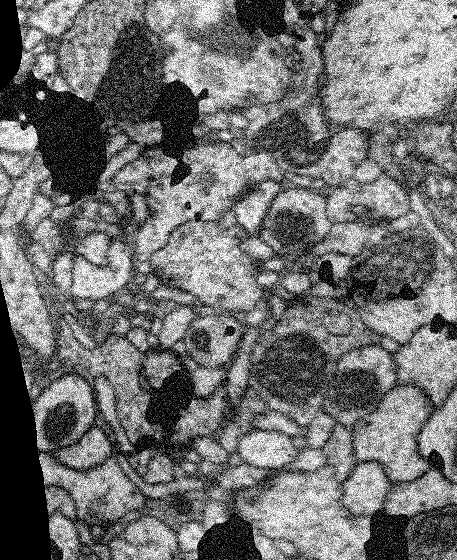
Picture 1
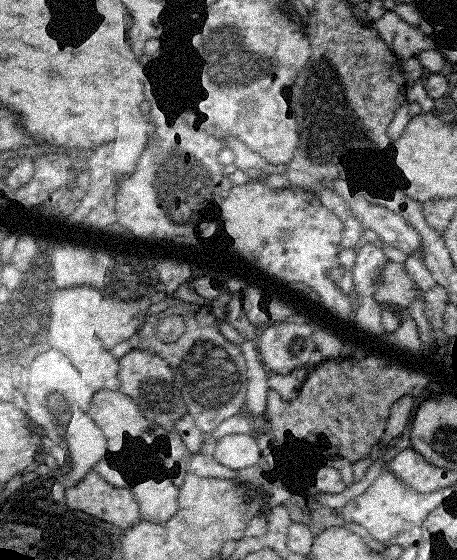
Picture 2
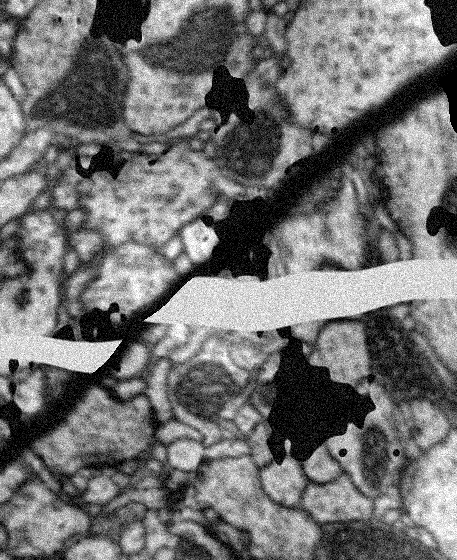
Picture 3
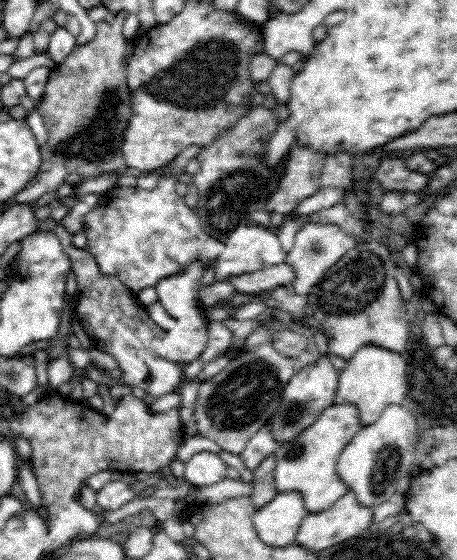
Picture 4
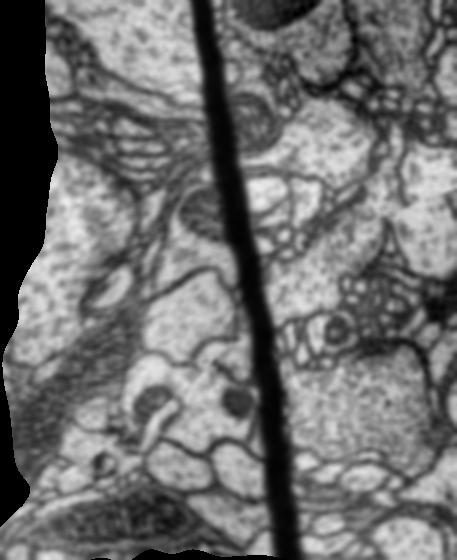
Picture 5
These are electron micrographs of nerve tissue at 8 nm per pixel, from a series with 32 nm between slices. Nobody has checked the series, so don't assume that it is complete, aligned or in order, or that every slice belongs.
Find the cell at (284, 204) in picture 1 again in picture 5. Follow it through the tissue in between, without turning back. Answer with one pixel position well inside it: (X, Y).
(257, 195)

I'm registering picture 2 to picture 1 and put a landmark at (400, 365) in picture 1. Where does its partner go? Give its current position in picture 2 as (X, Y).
(114, 372)

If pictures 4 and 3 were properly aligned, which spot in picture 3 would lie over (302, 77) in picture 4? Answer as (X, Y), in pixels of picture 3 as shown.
(292, 24)

